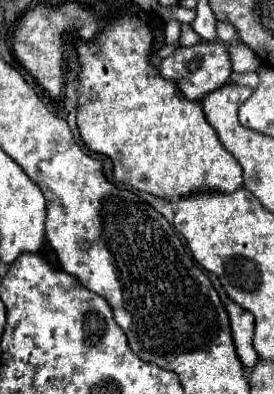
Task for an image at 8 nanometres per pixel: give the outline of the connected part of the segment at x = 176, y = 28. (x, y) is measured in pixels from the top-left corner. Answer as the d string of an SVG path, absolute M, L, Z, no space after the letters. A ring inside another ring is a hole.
M169 21L165 27L165 43L179 43L179 35L181 35L181 25Z

